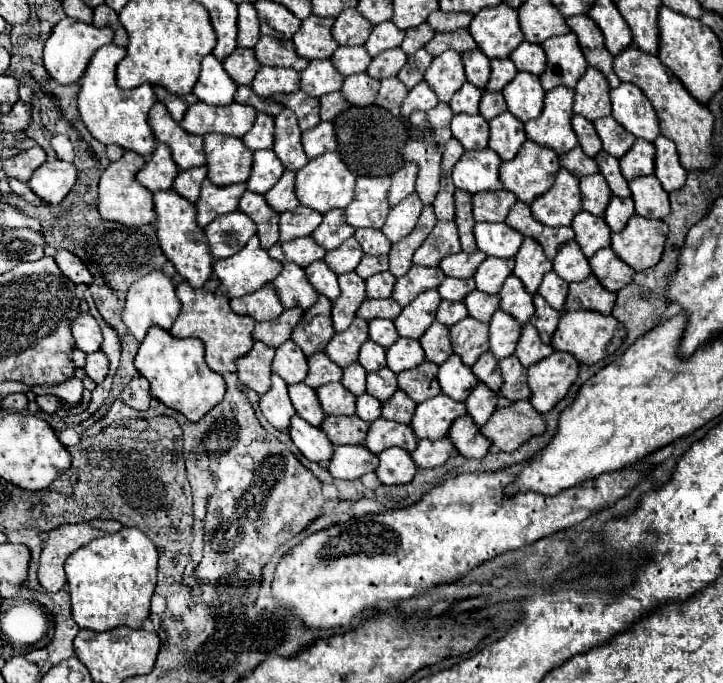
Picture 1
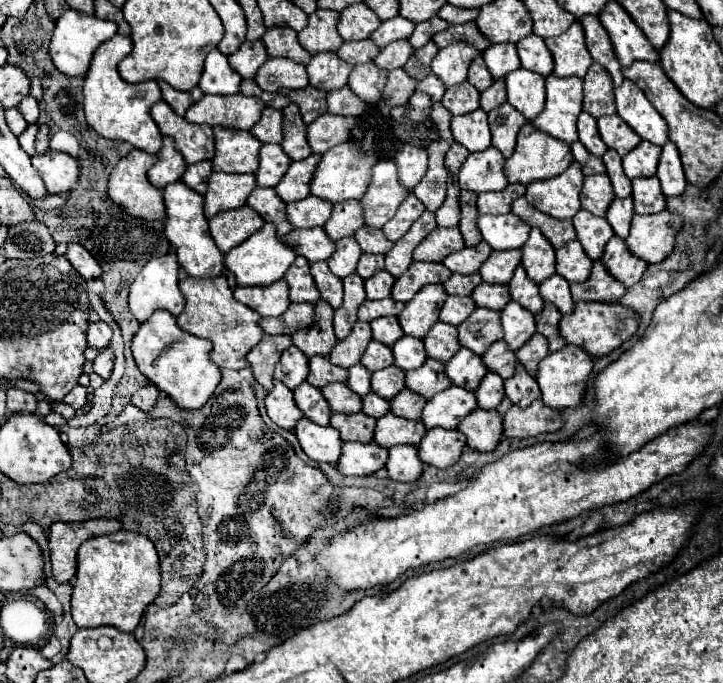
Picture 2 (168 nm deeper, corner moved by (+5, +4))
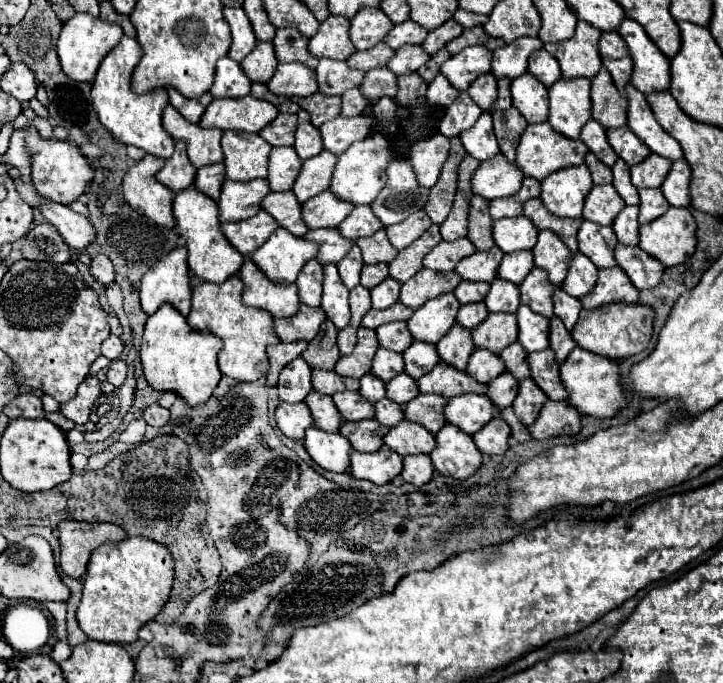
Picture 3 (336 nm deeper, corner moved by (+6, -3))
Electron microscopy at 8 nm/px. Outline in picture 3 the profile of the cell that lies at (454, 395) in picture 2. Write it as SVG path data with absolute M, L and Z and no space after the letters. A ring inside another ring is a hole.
M464 393L464 395L452 397L446 403L444 419L448 425L454 425L464 433L472 435L492 419L492 411L494 411L494 405L486 395Z

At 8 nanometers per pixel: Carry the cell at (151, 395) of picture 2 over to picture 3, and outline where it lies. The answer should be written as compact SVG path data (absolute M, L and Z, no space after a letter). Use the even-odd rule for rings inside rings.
M154 403L154 405L144 409L144 421L148 425L152 425L152 427L162 427L162 425L168 423L168 419L170 419L170 411L160 407L158 403Z

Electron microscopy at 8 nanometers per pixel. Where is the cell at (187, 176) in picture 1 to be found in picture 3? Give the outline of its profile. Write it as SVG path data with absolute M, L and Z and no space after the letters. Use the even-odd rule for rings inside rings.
M216 163L210 167L200 167L196 171L196 179L194 179L194 187L198 191L202 191L204 195L208 195L210 199L218 201L220 197L220 187L224 183L224 163Z

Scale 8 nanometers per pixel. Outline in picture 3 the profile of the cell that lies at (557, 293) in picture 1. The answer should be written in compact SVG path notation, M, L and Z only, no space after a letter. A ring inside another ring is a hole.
M556 287L554 295L552 295L552 301L554 301L554 315L562 319L562 323L566 325L568 331L572 331L574 323L578 321L578 313L582 309L580 301L574 299L572 295L568 295L564 289Z

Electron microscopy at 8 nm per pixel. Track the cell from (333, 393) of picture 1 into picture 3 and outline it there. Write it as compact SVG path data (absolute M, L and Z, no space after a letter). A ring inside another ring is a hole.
M342 391L332 395L338 413L344 421L358 421L358 419L370 419L374 417L372 403L364 401L364 397L358 391Z

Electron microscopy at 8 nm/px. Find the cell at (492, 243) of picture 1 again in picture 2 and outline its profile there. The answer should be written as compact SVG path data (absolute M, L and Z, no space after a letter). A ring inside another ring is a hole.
M509 212L501 216L481 216L479 230L493 250L511 250L521 248L527 242L531 226Z

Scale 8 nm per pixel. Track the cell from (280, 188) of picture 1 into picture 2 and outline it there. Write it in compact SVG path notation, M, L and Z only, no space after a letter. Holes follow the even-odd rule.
M311 154L305 160L291 162L287 174L275 186L275 190L277 190L277 194L281 196L283 202L295 202L295 200L301 200L309 194L311 176L315 174L319 160L321 160L321 154Z

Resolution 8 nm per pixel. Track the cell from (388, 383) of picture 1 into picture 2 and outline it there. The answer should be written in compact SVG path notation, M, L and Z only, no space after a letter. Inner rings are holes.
M389 366L389 368L383 368L379 372L373 372L371 388L381 398L391 400L405 388L405 372L397 366Z

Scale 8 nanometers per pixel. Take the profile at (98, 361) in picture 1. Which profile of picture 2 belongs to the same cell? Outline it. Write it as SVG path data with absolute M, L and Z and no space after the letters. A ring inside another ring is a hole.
M105 348L105 350L101 350L101 354L95 358L95 362L93 362L93 370L101 376L101 378L109 378L111 376L111 372L113 372L113 362L115 362L115 354L113 354L113 350L109 350L109 348Z

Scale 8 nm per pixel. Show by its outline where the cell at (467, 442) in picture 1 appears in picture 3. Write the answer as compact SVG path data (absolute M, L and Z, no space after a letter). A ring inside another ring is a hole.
M494 417L482 427L482 431L472 435L478 451L484 455L504 455L508 449L508 437L510 427L502 417Z

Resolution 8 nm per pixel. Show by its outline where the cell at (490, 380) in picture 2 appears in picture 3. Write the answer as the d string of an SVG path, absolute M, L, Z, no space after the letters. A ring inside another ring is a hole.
M500 373L490 385L488 385L488 391L486 391L486 397L498 407L498 409L504 409L504 407L510 407L514 397L518 393L518 381L508 373Z

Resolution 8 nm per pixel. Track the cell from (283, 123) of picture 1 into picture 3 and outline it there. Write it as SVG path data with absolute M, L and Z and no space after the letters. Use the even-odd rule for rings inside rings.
M298 111L298 129L294 149L302 161L318 155L322 151L322 139L316 127L310 125L310 117L306 111Z

